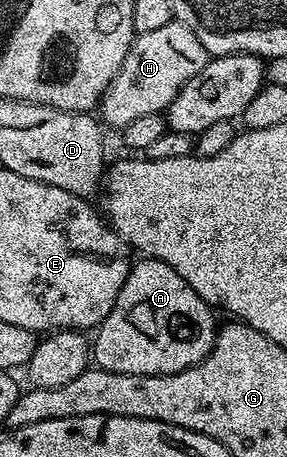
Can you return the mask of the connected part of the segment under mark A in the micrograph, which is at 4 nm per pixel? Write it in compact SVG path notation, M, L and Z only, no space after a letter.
M147 257L138 261L131 265L124 280L124 288L120 288L120 296L116 296L116 304L112 304L112 312L108 312L108 316L93 335L92 358L97 369L121 374L152 375L175 374L192 368L197 362L205 360L214 346L215 311L168 264Z

